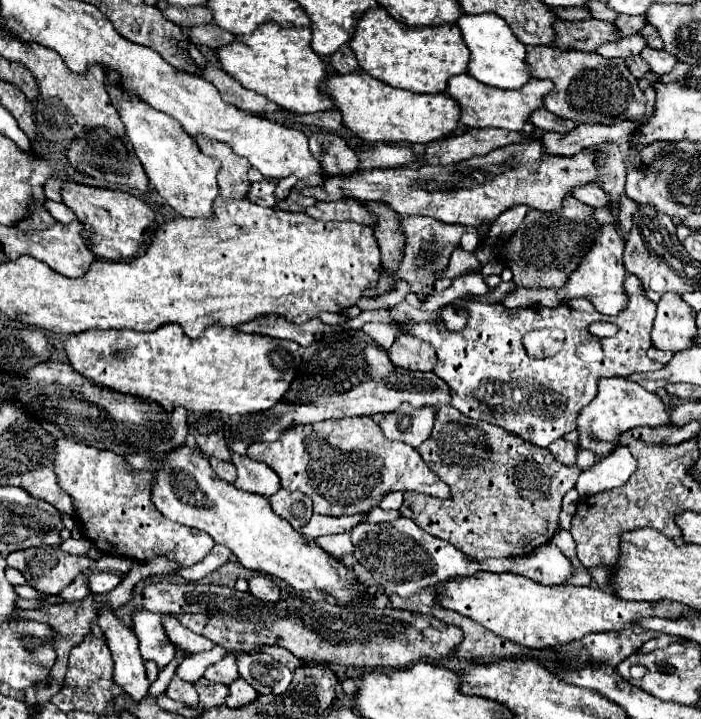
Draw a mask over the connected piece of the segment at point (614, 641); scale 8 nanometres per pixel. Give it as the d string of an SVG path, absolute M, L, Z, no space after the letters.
M624 629L608 633L590 633L588 637L574 641L572 645L582 645L584 649L588 649L594 661L608 661L610 665L618 665L650 639L654 639L654 631Z

